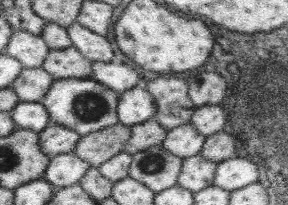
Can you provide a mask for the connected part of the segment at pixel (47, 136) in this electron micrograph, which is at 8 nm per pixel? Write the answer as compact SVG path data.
M54 123L40 131L38 137L41 151L50 157L72 153L81 139L76 131Z

